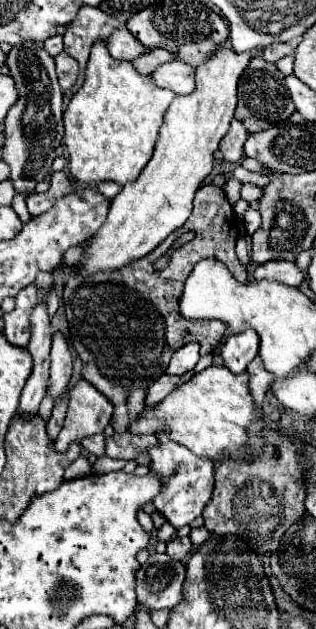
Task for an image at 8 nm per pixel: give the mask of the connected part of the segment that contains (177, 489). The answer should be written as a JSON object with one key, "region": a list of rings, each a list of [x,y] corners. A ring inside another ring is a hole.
{"region":[[[157,436],[161,446],[149,450],[149,456],[153,458],[149,469],[157,472],[159,476],[165,480],[165,490],[157,496],[157,500],[153,500],[153,504],[157,506],[157,510],[167,518],[167,522],[179,530],[187,524],[191,524],[197,516],[201,516],[207,500],[211,498],[213,492],[213,472],[215,466],[209,458],[199,458],[193,452],[189,452],[185,446],[165,438],[165,436]]]}

